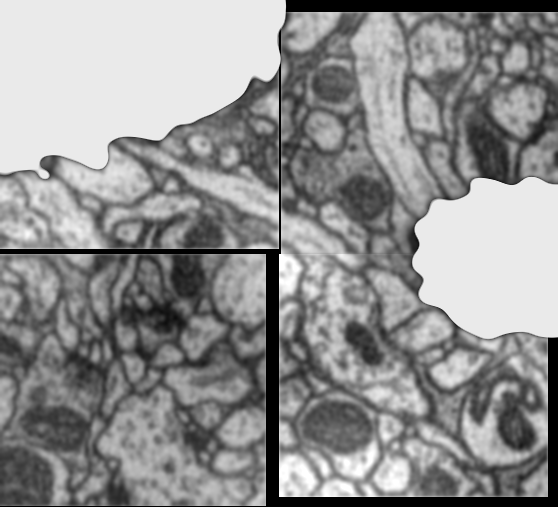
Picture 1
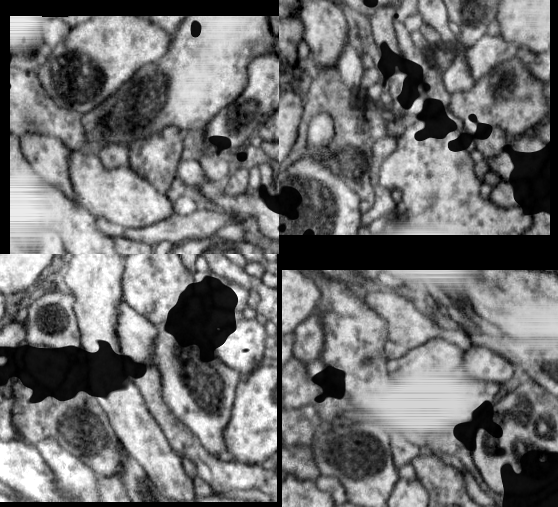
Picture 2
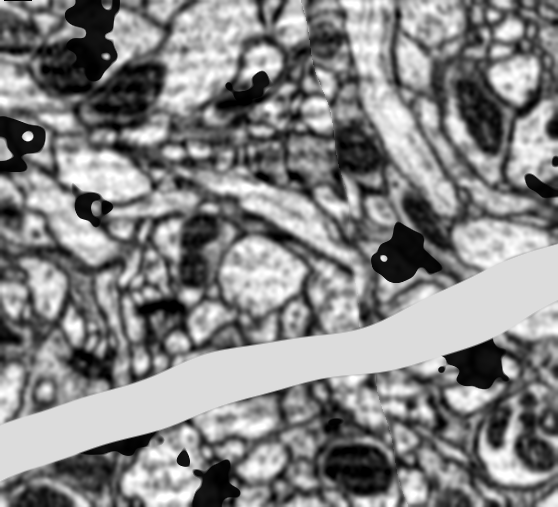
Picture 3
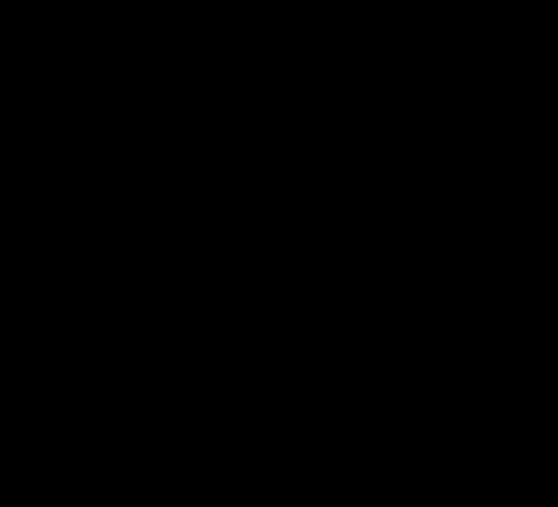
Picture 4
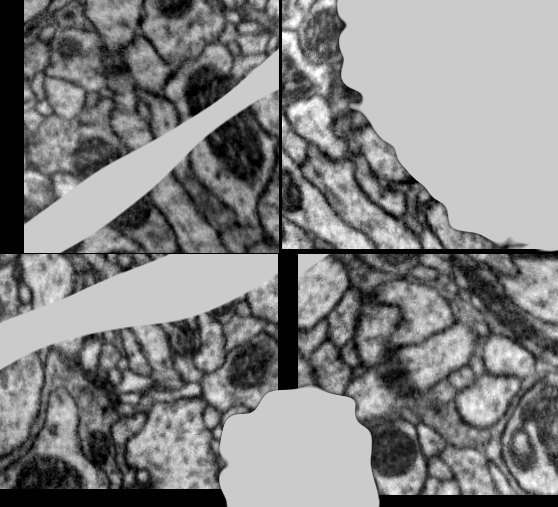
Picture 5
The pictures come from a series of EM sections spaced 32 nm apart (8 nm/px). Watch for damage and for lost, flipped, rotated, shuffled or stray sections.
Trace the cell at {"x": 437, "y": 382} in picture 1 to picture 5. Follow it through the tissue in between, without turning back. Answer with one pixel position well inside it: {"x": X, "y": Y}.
{"x": 480, "y": 407}

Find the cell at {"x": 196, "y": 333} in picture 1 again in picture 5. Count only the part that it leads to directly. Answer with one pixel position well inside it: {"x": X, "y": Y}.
{"x": 239, "y": 330}

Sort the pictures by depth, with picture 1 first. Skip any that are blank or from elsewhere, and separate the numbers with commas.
1, 3, 2, 5

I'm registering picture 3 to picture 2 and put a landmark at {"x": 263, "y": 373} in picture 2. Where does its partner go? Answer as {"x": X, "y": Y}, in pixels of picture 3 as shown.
{"x": 540, "y": 106}

